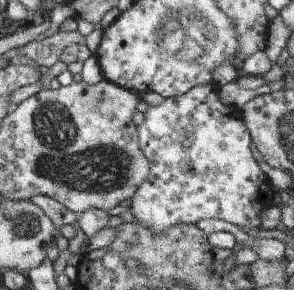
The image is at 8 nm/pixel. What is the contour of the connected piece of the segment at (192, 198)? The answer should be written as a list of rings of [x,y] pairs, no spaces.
[[[203,84],[203,86],[195,86],[191,88],[189,92],[183,94],[183,96],[176,96],[175,98],[165,97],[165,102],[159,104],[159,106],[150,106],[147,108],[147,112],[144,113],[143,122],[139,124],[141,132],[141,150],[144,151],[145,156],[149,158],[149,162],[152,162],[152,173],[149,174],[147,180],[141,184],[137,192],[133,194],[133,198],[129,200],[131,202],[131,212],[141,224],[147,224],[151,230],[156,233],[165,232],[170,230],[177,224],[197,224],[201,220],[217,219],[231,223],[239,228],[259,228],[261,220],[259,220],[259,214],[272,204],[272,197],[275,191],[268,180],[268,176],[259,168],[257,160],[253,157],[253,150],[251,150],[252,138],[243,122],[241,112],[235,106],[227,106],[219,100],[219,93],[217,91],[217,85],[215,84]]]

